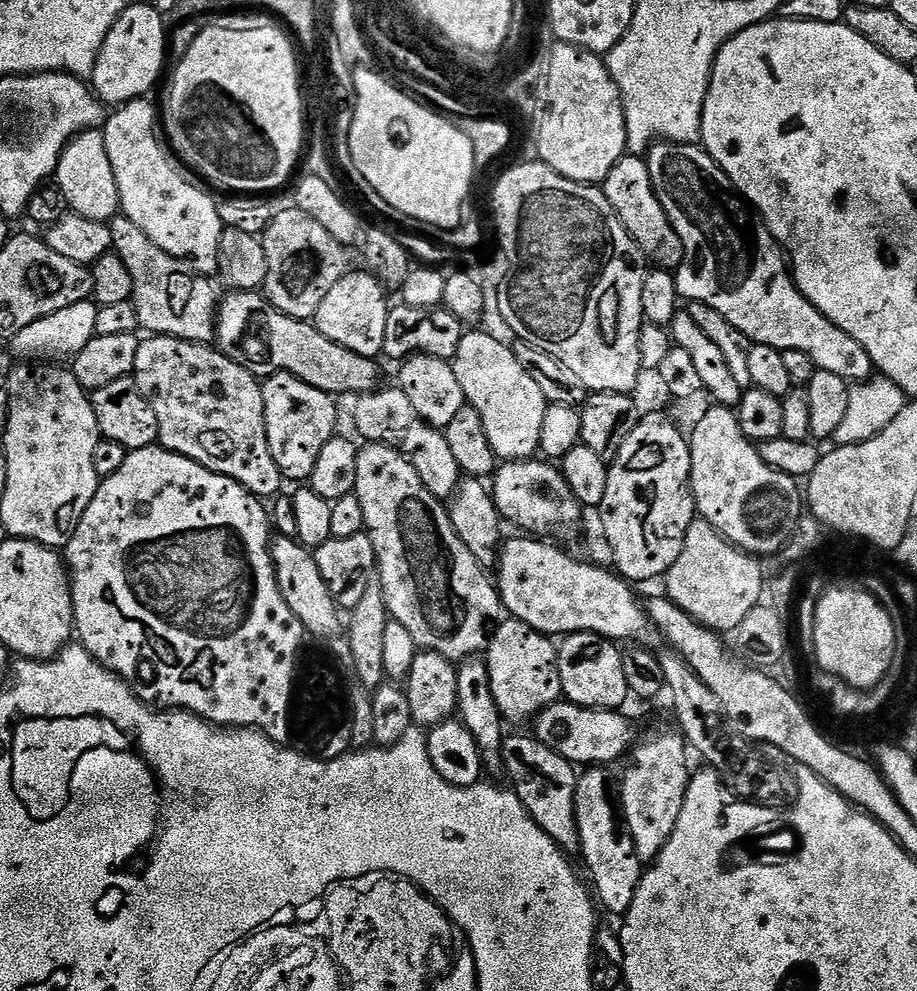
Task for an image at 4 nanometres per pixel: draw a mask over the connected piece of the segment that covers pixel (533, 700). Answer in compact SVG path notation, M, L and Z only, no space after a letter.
M508 618L497 628L500 629L491 633L486 645L486 663L490 670L490 690L494 690L494 702L498 702L505 721L531 721L543 708L549 708L561 699L560 653L549 637L543 632L535 632L521 620Z

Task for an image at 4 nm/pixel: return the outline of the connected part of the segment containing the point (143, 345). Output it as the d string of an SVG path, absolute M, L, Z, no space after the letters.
M152 334L140 341L134 379L137 390L147 396L148 404L158 418L159 447L190 458L212 472L237 480L254 496L275 497L281 491L282 477L270 454L266 434L264 390L261 381L240 360L232 360L207 344L179 340L177 336Z

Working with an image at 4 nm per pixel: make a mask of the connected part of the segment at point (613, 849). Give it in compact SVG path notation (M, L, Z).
M588 766L579 773L576 782L576 825L580 835L579 851L584 852L584 864L592 875L590 884L599 903L603 907L605 904L614 915L623 917L636 897L642 862L634 850L623 811L614 799L612 776L608 772L611 771L604 766Z

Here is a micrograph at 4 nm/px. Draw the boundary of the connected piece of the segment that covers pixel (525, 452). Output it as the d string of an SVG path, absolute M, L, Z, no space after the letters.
M465 331L460 345L456 351L455 360L451 361L454 374L464 391L464 399L470 405L471 411L482 418L484 433L488 439L488 447L493 453L496 452L504 462L527 460L537 455L540 439L542 438L542 422L546 418L546 410L549 402L538 390L538 382L522 370L522 362L512 352L511 347L503 344L496 336L488 332Z

